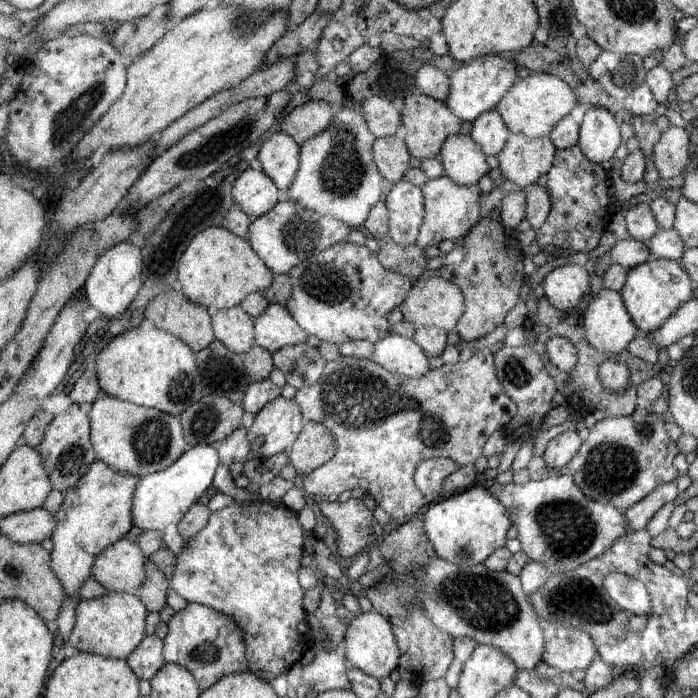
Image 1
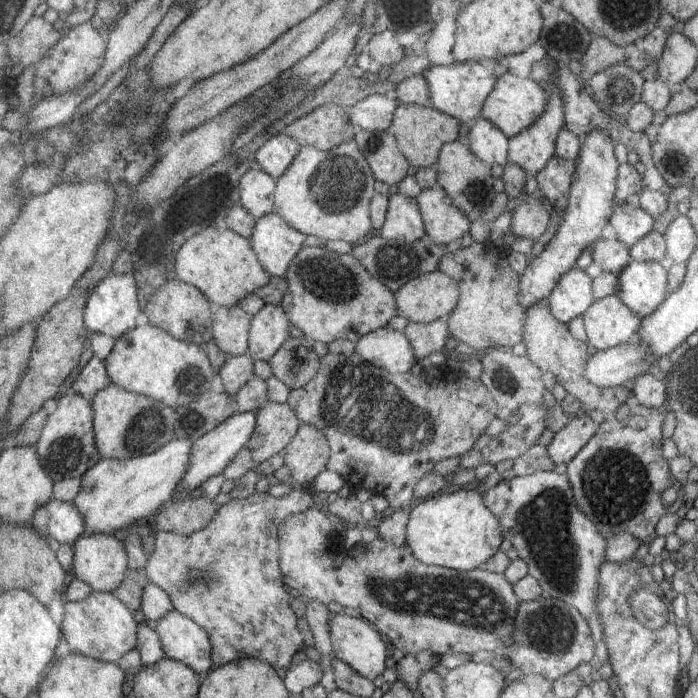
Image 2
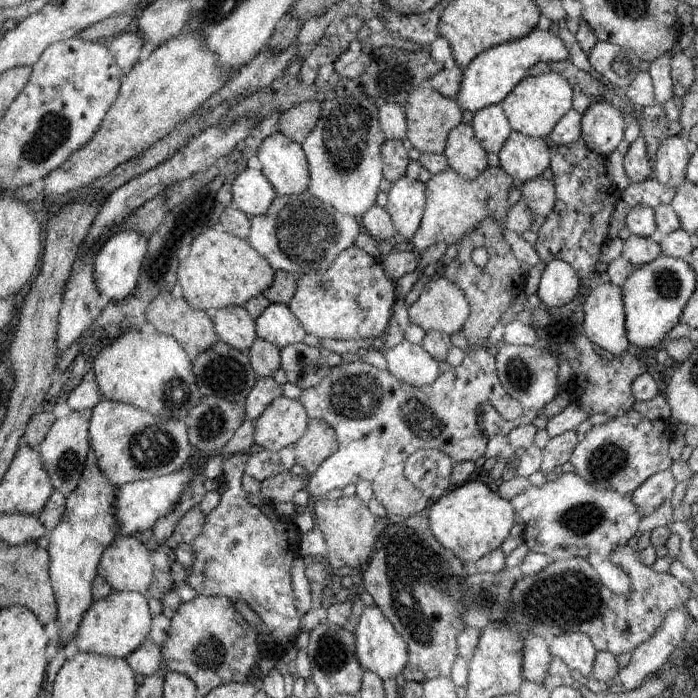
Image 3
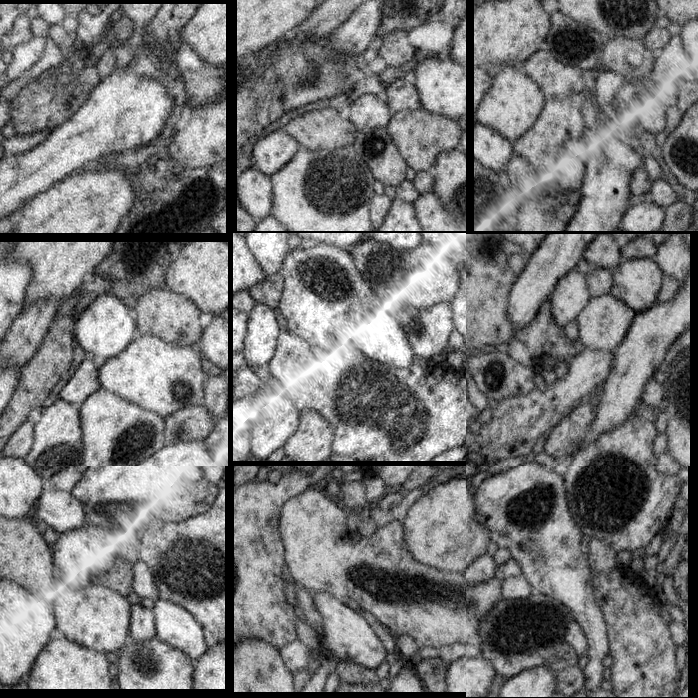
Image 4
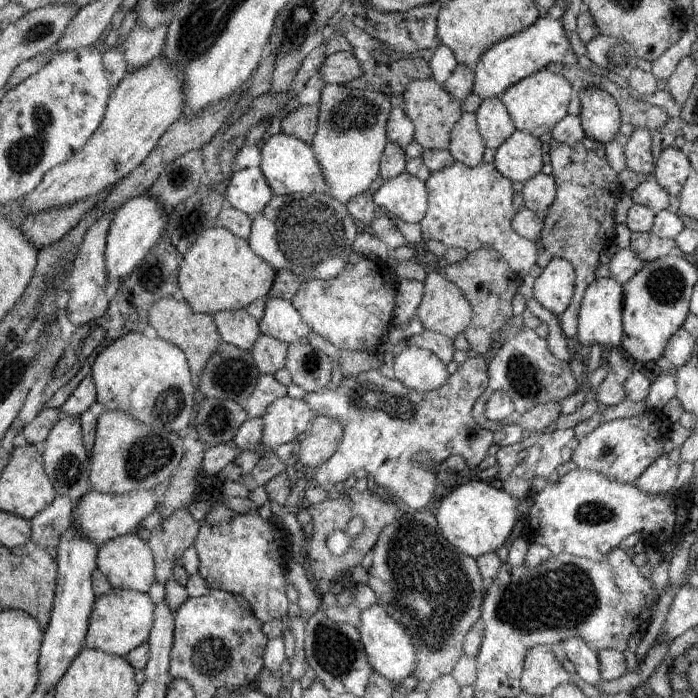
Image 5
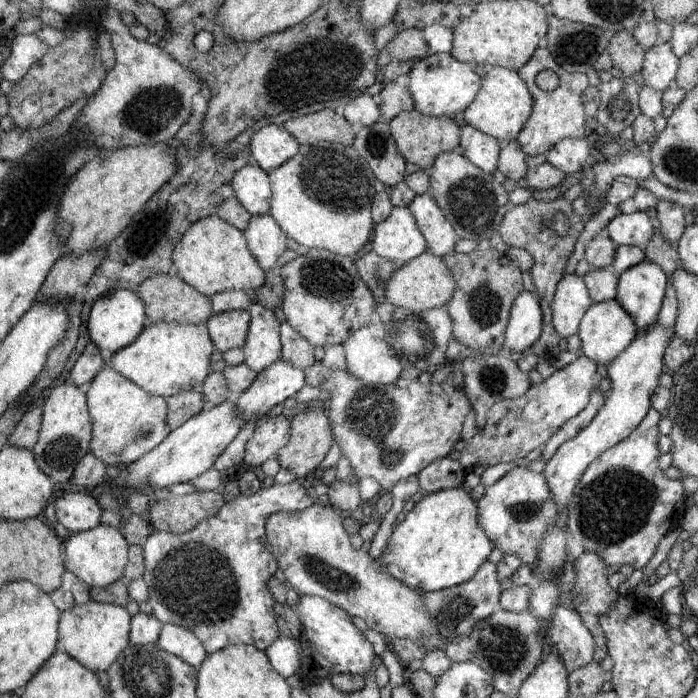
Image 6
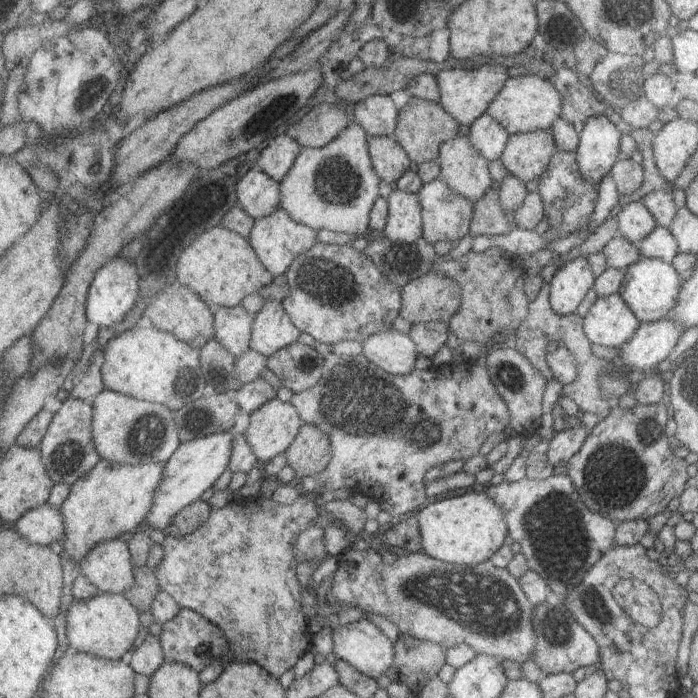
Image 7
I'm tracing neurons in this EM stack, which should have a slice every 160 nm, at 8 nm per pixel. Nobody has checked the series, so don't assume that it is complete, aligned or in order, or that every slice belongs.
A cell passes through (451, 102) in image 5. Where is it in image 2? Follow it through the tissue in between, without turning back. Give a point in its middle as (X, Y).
(422, 132)

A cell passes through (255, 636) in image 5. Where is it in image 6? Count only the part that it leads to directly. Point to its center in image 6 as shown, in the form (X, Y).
(176, 641)

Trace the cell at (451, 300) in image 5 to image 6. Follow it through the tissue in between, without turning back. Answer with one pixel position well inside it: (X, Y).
(426, 283)

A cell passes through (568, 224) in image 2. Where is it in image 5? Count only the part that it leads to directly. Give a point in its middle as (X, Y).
(600, 115)

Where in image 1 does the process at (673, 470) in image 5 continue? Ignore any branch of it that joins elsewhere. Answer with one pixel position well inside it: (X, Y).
(638, 516)

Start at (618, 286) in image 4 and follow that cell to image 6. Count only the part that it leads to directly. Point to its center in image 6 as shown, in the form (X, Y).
(640, 291)

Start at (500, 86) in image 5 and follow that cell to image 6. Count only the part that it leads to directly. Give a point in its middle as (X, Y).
(442, 87)

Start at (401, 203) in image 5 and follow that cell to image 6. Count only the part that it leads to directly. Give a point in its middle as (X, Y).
(400, 238)

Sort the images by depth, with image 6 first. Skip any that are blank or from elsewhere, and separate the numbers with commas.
6, 4, 2, 7, 1, 3, 5

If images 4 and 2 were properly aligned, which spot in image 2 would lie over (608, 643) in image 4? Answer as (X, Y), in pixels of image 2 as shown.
(614, 648)

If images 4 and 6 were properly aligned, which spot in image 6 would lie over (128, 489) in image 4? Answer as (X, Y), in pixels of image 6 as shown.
(140, 494)

